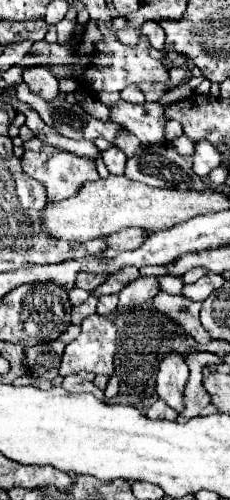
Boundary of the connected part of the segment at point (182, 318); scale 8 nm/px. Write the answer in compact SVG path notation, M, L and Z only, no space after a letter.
M159 292L153 298L153 306L155 306L155 310L167 314L171 320L181 324L183 330L187 330L199 344L211 342L211 336L207 334L207 330L199 322L201 302L193 302L185 296L171 296L171 294Z

